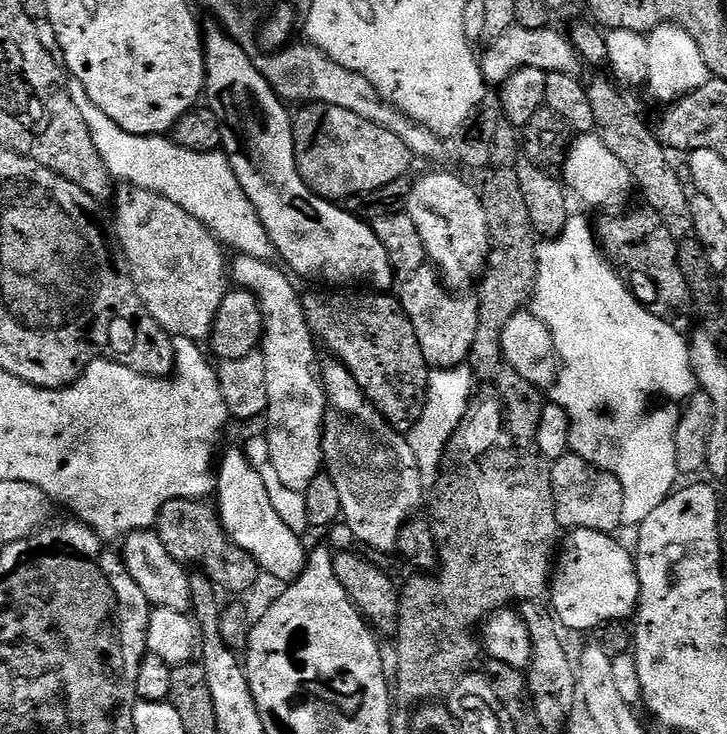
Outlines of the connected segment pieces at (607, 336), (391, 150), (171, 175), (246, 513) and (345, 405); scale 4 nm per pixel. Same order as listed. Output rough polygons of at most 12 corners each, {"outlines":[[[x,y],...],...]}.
{"outlines":[[[593,221],[539,245],[530,311],[571,451],[622,482],[621,525],[681,475],[685,333],[636,301]],[[342,106],[293,115],[298,174],[343,202],[405,179],[398,134]],[[83,94],[102,162],[176,202],[221,244],[267,261],[276,247],[219,151],[130,134]],[[232,448],[219,457],[214,500],[227,539],[261,573],[296,581],[304,540]],[[323,361],[326,473],[343,523],[397,551],[425,499],[407,435]]]}

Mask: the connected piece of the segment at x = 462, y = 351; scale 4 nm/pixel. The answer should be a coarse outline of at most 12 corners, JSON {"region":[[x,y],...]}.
{"region":[[431,263],[398,299],[433,369],[459,368],[480,309]]}

